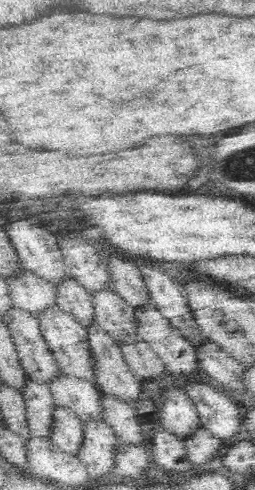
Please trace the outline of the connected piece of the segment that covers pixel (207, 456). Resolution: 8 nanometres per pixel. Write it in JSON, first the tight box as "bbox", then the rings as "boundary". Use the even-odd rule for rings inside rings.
{"bbox":[184,429,227,472],"boundary":[[[206,429],[199,431],[197,435],[193,435],[190,439],[187,439],[184,445],[186,455],[197,472],[201,472],[201,468],[211,465],[211,462],[215,458],[222,458],[221,454],[225,454],[225,450],[227,450]]]}

